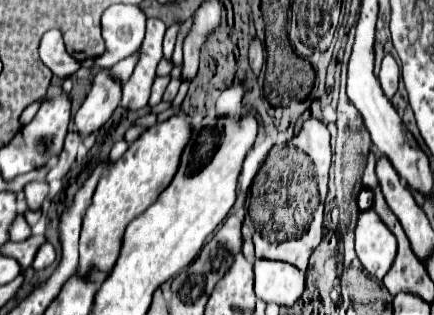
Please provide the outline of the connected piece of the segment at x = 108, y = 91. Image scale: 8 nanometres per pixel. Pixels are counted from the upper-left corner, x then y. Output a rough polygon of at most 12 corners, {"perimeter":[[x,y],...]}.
{"perimeter":[[97,70],[75,114],[81,136],[97,132],[121,102],[121,82]]}

